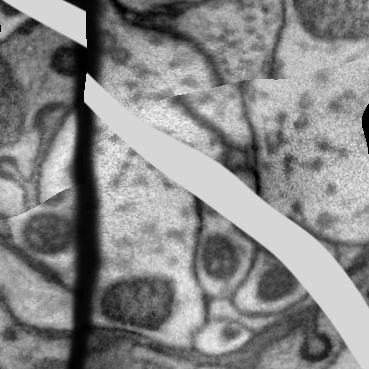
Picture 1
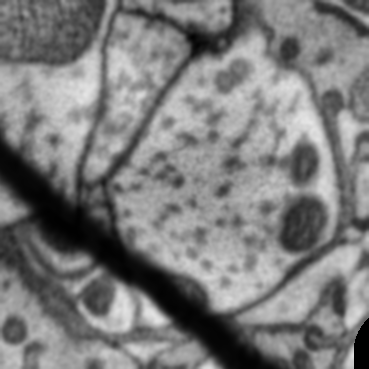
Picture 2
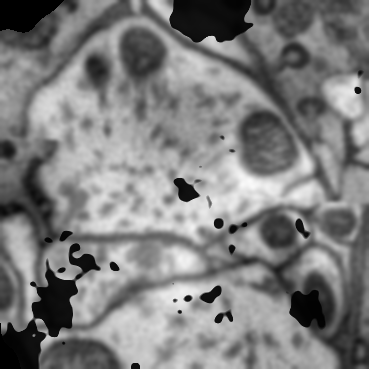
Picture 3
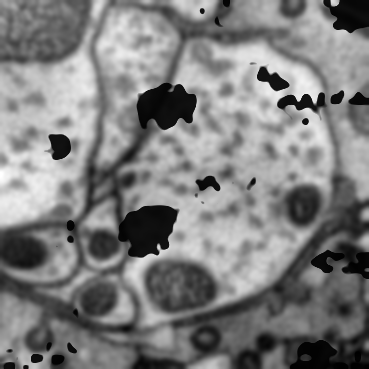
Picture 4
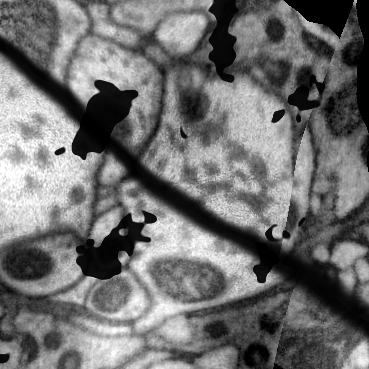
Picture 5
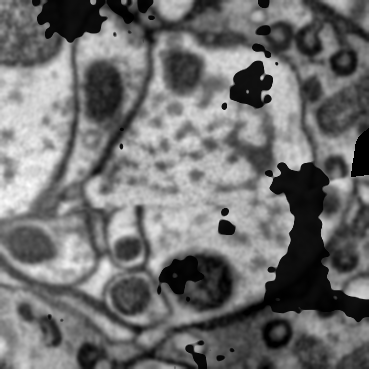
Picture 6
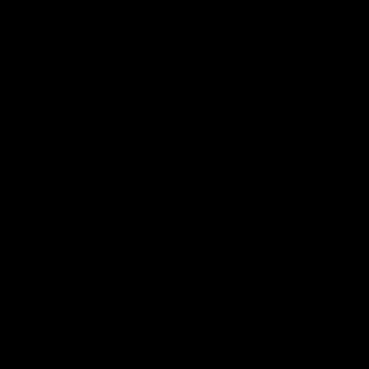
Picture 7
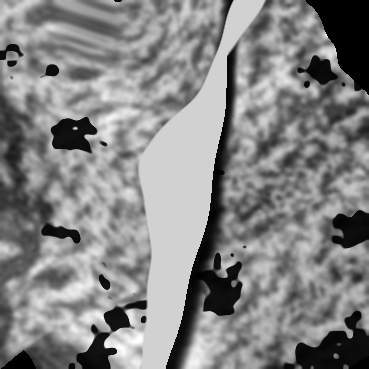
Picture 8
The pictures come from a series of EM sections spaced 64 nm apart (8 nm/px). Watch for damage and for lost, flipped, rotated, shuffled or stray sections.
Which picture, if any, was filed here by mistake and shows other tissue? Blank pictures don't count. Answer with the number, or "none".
8

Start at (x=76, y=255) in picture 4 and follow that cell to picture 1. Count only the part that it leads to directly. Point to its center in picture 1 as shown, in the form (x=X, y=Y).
(x=271, y=285)

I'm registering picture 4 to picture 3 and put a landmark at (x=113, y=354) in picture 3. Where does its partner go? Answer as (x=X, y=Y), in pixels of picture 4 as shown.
(x=59, y=61)

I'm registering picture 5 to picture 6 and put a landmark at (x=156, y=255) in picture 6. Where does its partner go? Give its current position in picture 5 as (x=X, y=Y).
(x=139, y=255)

